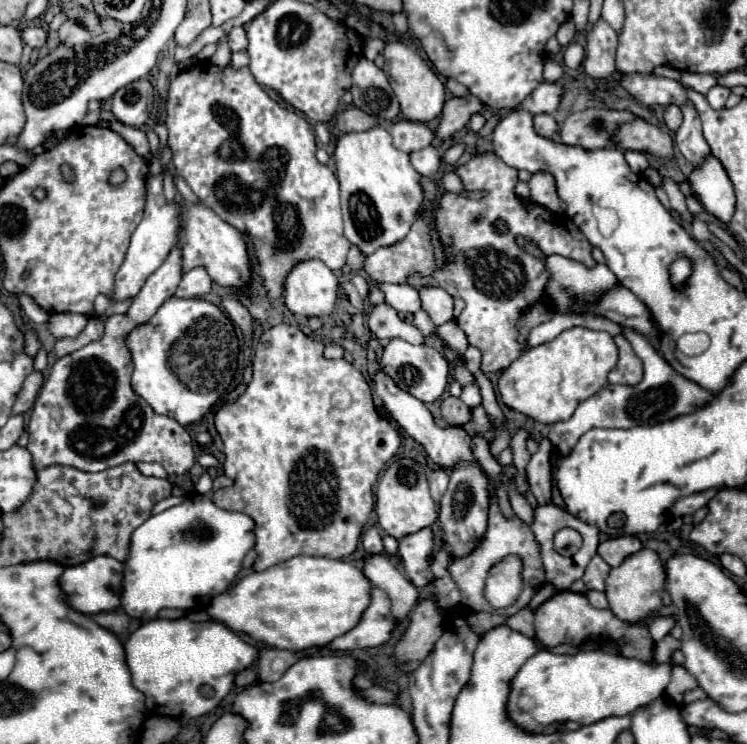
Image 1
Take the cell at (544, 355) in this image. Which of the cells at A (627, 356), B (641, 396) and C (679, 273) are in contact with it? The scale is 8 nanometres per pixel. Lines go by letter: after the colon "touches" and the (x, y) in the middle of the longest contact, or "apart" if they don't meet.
A: touches (617, 358)
B: touches (578, 405)
C: apart

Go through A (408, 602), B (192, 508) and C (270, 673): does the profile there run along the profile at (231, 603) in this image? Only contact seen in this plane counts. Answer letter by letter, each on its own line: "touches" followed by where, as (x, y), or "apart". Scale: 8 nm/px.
A: touches (366, 577)
B: touches (220, 593)
C: touches (282, 649)

